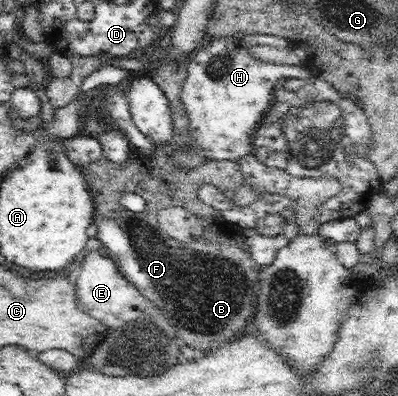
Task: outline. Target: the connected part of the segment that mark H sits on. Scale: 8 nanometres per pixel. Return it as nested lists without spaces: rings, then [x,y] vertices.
[[[232,36],[210,39],[197,49],[186,62],[187,77],[182,85],[181,100],[189,119],[191,142],[189,152],[182,149],[171,157],[171,162],[178,168],[190,168],[201,165],[205,160],[232,160],[252,153],[250,136],[258,127],[258,123],[273,102],[273,91],[282,81],[289,78],[308,80],[312,76],[311,69],[304,62],[301,66],[286,66],[274,62],[262,62],[254,58],[244,41]]]

